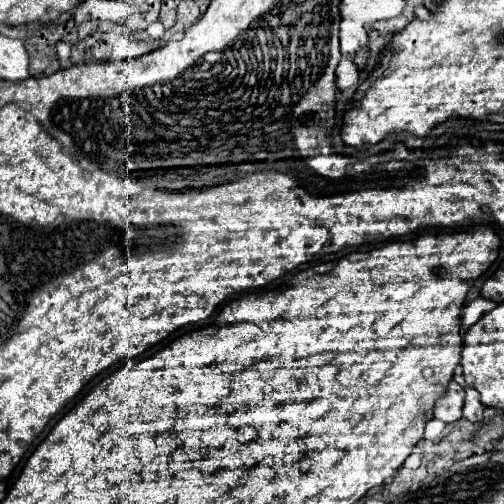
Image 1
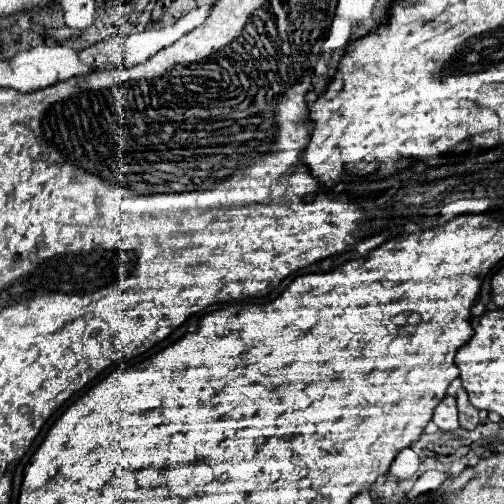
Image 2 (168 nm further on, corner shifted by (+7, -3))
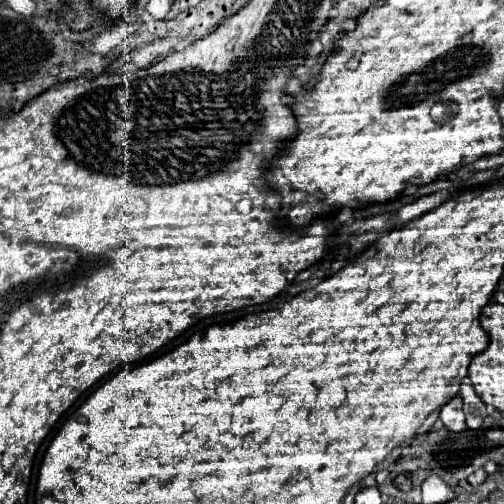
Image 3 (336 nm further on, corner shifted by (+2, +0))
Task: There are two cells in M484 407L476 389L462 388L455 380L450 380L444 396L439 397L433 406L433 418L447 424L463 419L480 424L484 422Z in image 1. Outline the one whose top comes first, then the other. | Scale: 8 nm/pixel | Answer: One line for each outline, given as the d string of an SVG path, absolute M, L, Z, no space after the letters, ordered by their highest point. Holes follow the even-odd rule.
M450 380L444 396L439 397L433 406L433 418L447 424L463 420L464 398L465 388L455 380Z
M465 387L463 406L463 418L475 424L484 422L483 414L485 406L480 401L479 393L473 387Z

